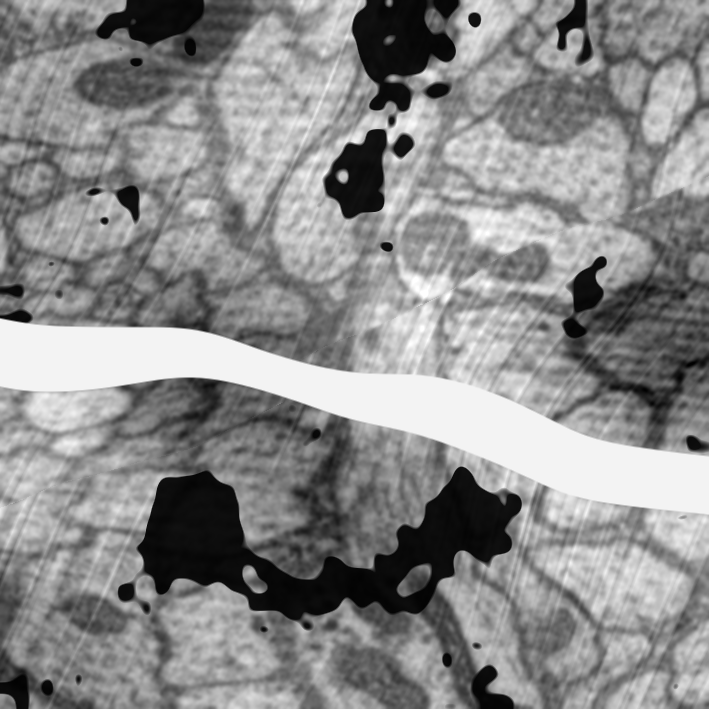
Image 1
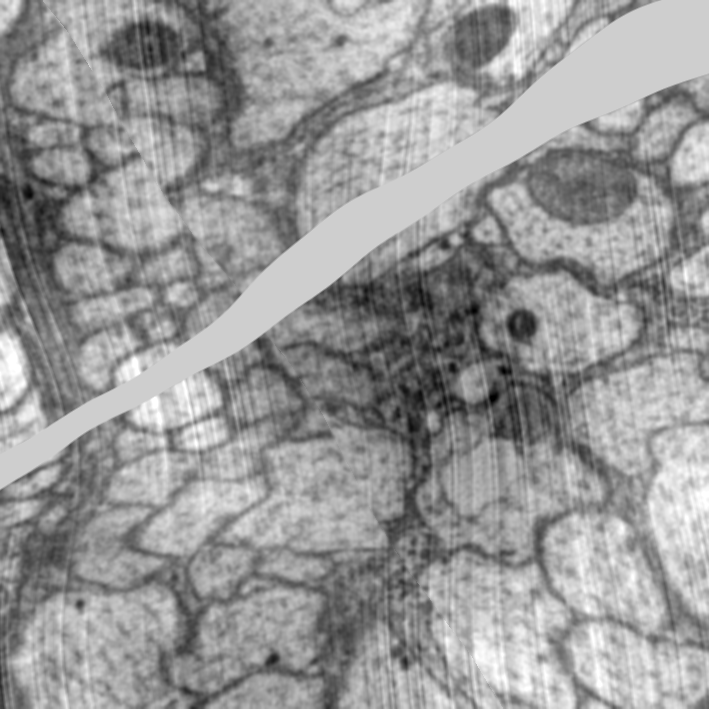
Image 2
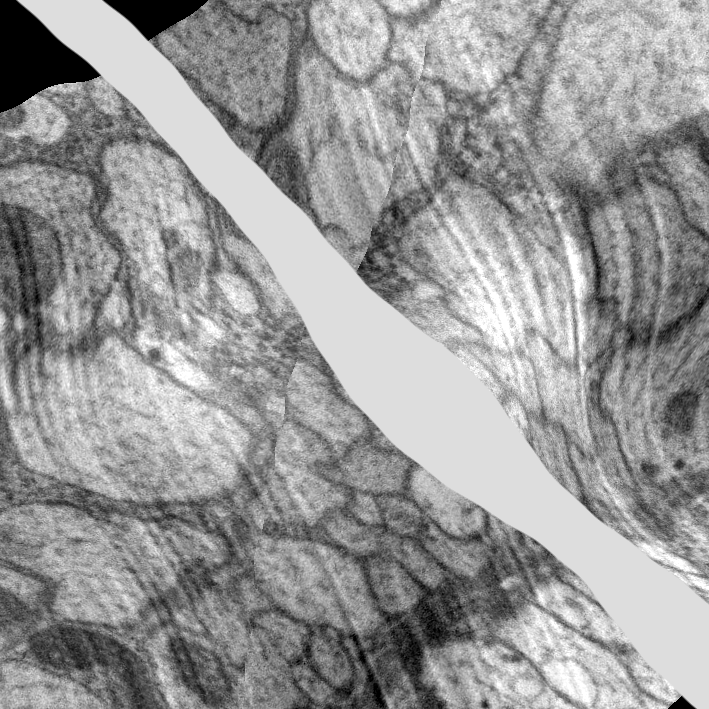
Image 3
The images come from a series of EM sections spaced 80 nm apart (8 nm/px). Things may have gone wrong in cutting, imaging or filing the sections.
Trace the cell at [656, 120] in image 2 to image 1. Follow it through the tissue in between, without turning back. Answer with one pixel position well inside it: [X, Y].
[627, 80]

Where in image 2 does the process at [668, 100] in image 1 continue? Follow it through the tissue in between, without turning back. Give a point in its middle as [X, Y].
[708, 148]

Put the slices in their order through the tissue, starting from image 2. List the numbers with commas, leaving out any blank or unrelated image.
2, 3, 1

